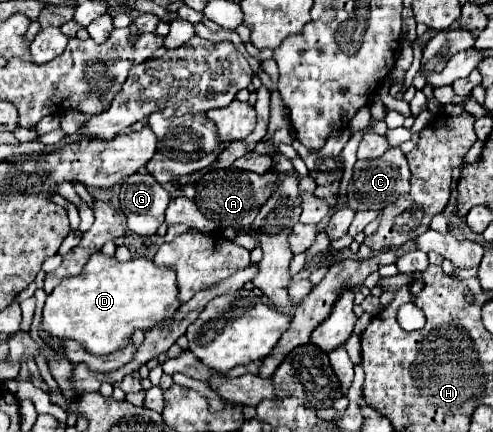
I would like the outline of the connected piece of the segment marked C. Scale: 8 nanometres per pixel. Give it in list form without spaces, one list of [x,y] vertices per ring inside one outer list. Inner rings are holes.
[[[391,147],[389,151],[383,153],[383,157],[377,159],[365,159],[357,161],[353,167],[353,177],[347,187],[347,197],[349,197],[349,207],[353,211],[361,209],[383,209],[385,205],[393,203],[399,195],[409,191],[409,167],[403,151],[399,147]]]

